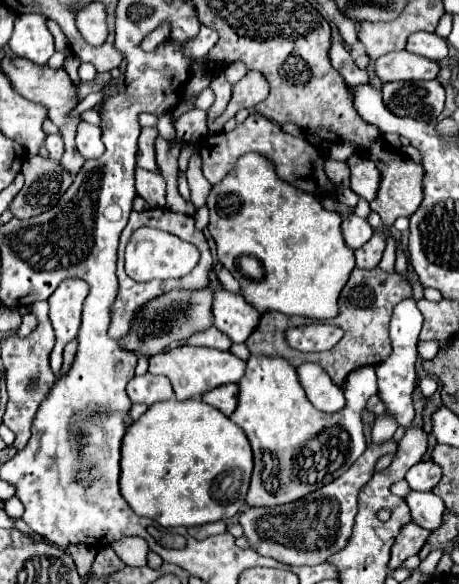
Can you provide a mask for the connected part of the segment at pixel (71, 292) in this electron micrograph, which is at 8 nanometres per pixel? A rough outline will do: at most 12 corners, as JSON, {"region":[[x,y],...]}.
{"region":[[67,278],[49,298],[55,328],[50,367],[61,370],[63,346],[81,326],[87,282]]}

